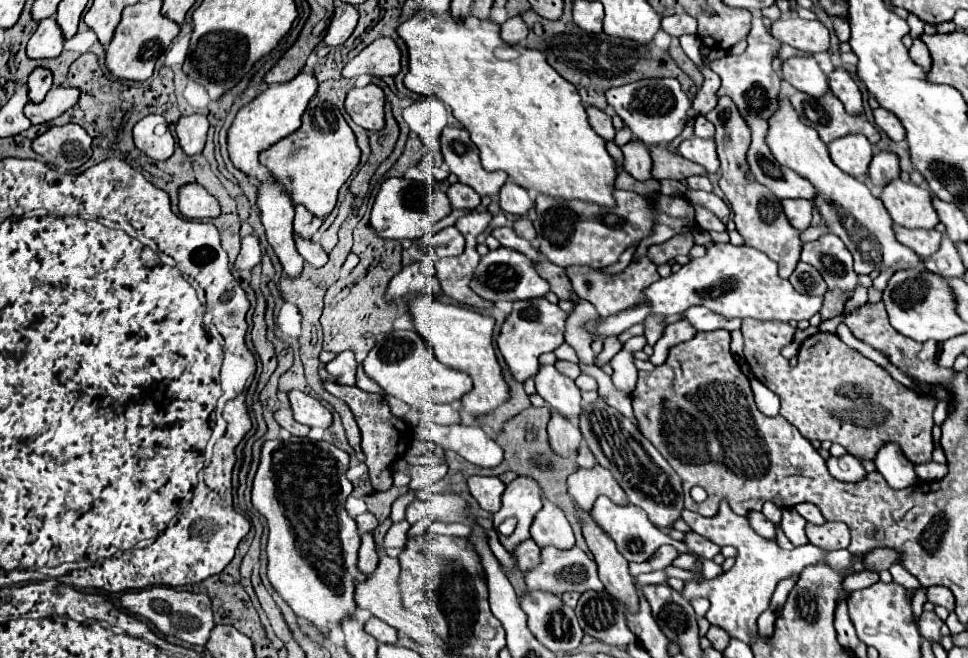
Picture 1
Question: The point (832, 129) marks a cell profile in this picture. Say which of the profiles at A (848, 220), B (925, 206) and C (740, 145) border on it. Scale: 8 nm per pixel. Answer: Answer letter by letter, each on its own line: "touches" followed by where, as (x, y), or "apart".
A: touches (805, 123)
B: apart
C: apart

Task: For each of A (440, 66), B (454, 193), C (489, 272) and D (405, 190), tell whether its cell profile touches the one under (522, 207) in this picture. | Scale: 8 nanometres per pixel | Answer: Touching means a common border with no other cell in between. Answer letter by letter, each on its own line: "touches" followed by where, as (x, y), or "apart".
A: touches (522, 186)
B: apart
C: apart
D: apart

